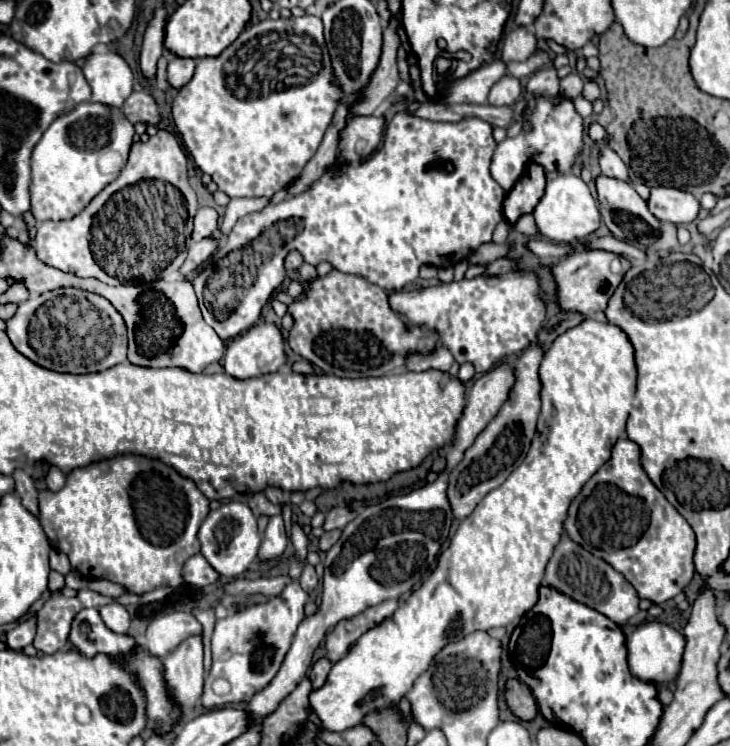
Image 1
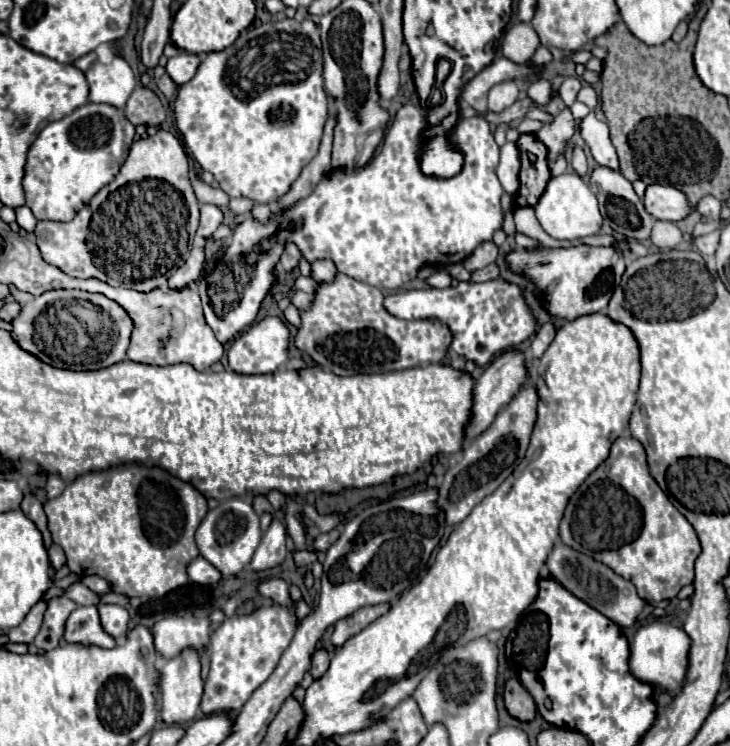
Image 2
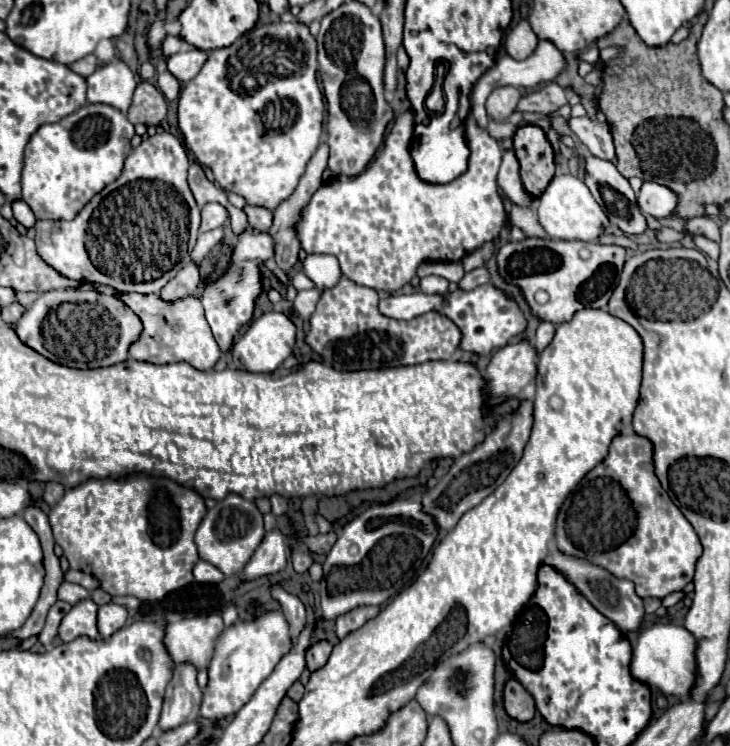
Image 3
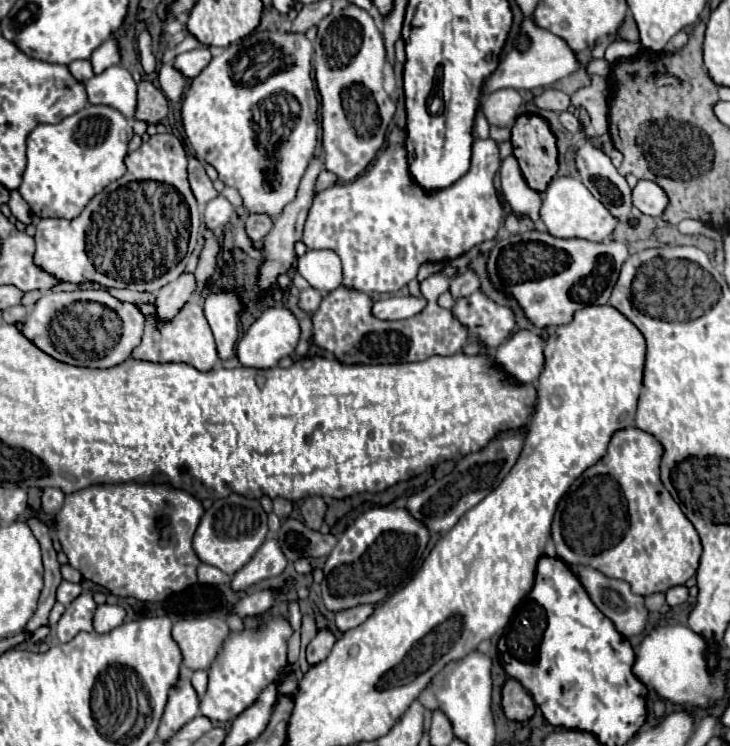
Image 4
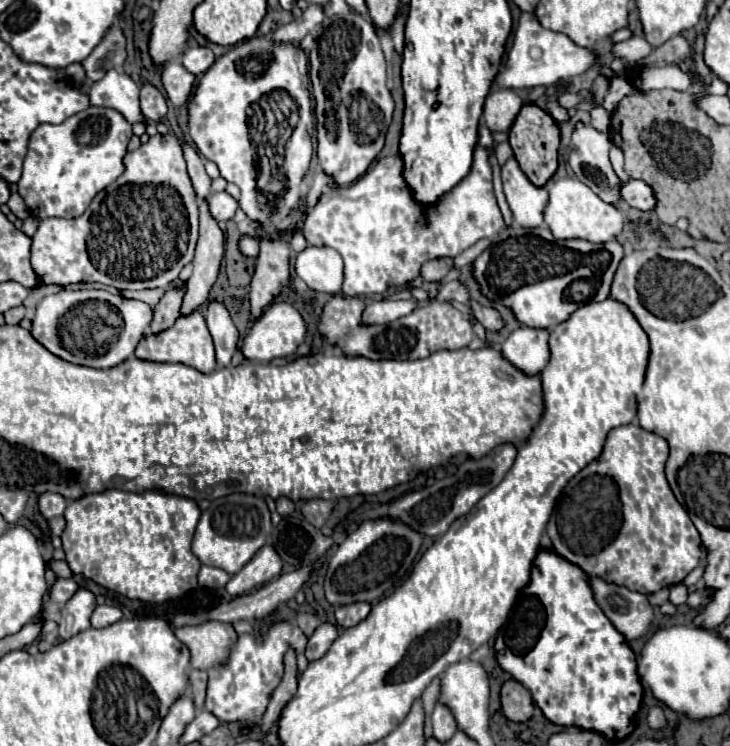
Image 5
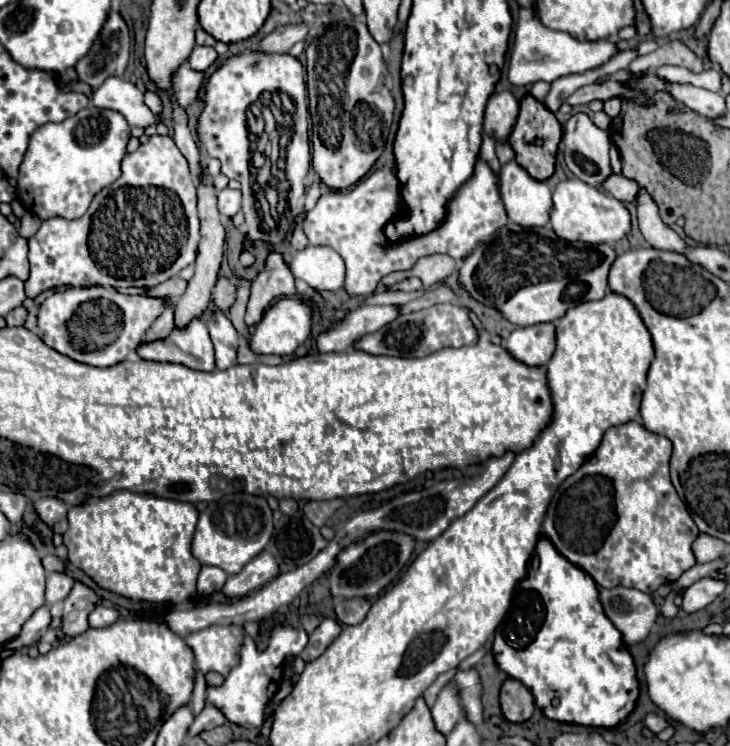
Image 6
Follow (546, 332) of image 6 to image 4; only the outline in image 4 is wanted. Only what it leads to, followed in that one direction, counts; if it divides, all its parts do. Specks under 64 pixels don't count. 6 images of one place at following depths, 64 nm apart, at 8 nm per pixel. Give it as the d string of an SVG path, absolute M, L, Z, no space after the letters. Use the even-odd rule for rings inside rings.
M518 330L498 346L496 362L504 364L504 370L512 374L518 382L532 384L538 380L538 374L544 368L544 338L532 330Z

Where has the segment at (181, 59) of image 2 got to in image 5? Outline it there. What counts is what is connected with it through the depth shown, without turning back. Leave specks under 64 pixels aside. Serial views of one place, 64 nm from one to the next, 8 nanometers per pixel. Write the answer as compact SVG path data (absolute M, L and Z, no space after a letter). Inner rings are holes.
M192 46L182 56L182 64L186 66L186 70L196 76L206 72L212 66L212 62L214 62L214 52L210 48L202 48L202 46Z

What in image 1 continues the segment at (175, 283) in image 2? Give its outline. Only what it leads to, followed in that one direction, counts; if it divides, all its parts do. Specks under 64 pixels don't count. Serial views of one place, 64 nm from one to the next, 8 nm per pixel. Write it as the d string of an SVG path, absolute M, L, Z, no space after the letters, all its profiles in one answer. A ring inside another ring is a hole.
M204 238L204 240L192 244L192 246L188 248L186 262L184 262L182 268L180 268L180 274L182 274L182 276L190 276L192 272L198 272L200 266L208 260L208 256L212 256L212 252L216 250L216 246L218 246L218 242L216 242L214 238Z

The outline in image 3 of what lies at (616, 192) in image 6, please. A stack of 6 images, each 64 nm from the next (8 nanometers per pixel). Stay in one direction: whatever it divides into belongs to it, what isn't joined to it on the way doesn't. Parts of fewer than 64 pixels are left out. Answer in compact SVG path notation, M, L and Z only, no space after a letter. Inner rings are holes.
M644 182L638 192L638 206L644 214L654 218L670 218L676 210L678 196L656 182Z

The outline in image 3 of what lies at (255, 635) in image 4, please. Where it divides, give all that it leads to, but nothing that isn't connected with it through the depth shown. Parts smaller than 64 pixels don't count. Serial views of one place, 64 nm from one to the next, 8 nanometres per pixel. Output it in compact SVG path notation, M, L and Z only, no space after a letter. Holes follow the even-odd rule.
M280 610L266 612L252 622L236 622L224 628L216 640L216 650L208 666L208 686L202 696L200 714L208 720L234 716L258 690L258 686L274 672L282 656L292 648L288 622Z

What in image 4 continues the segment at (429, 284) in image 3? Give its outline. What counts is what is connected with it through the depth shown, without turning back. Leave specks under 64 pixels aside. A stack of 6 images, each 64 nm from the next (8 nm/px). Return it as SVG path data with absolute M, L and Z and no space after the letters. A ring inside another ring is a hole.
M428 276L426 290L438 290L434 294L426 294L426 308L408 318L406 322L386 322L372 316L372 300L368 294L358 290L348 290L344 286L322 298L318 312L314 314L314 342L332 352L336 360L344 364L400 364L400 362L418 362L426 360L434 354L452 356L468 344L468 328L458 322L458 318L440 308L436 298L446 290L448 278L444 276Z

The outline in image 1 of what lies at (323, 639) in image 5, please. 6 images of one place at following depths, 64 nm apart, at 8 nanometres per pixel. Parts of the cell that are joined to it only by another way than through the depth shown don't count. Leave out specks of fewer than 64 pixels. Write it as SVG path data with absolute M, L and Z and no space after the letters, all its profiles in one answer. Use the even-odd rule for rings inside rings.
M320 658L314 662L312 670L310 670L310 680L312 680L312 688L320 688L326 682L326 676L332 668L332 662L328 658Z

